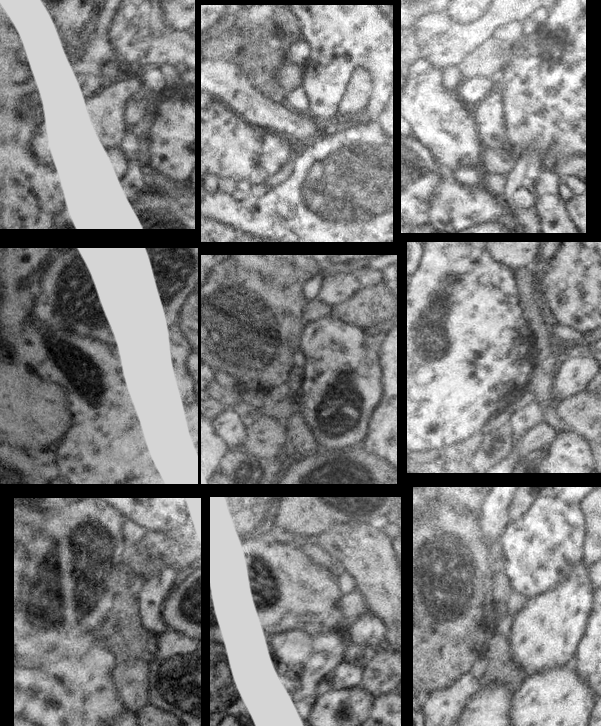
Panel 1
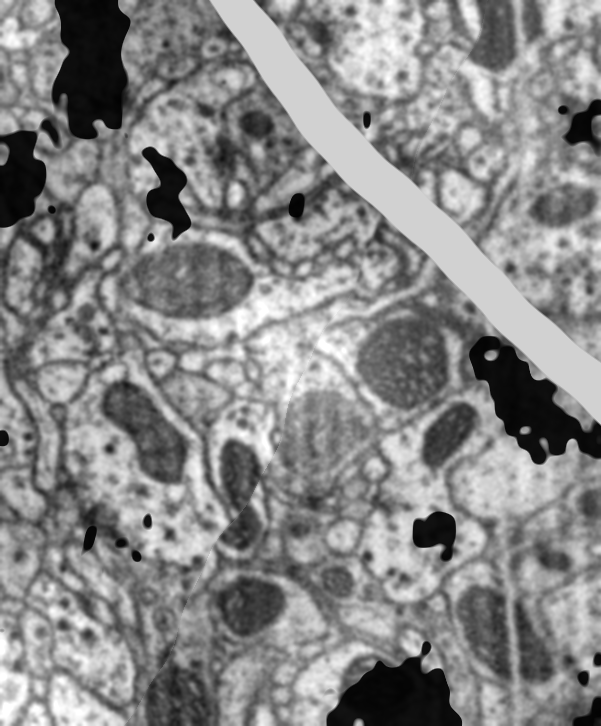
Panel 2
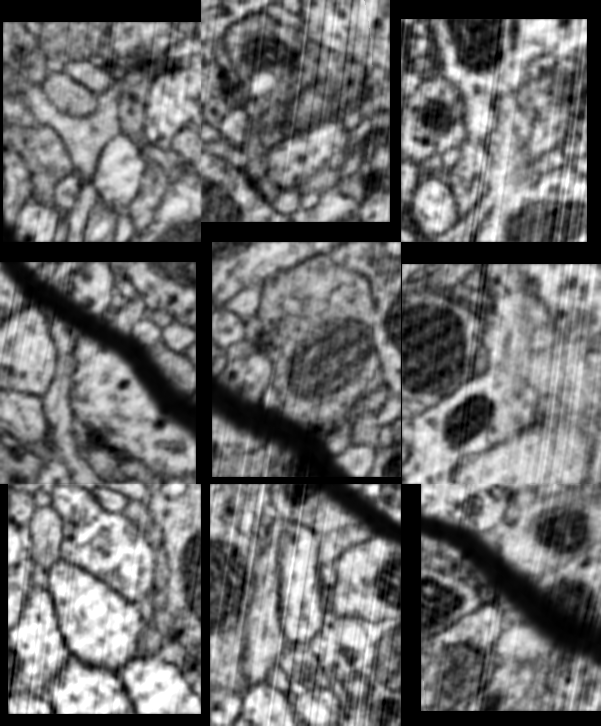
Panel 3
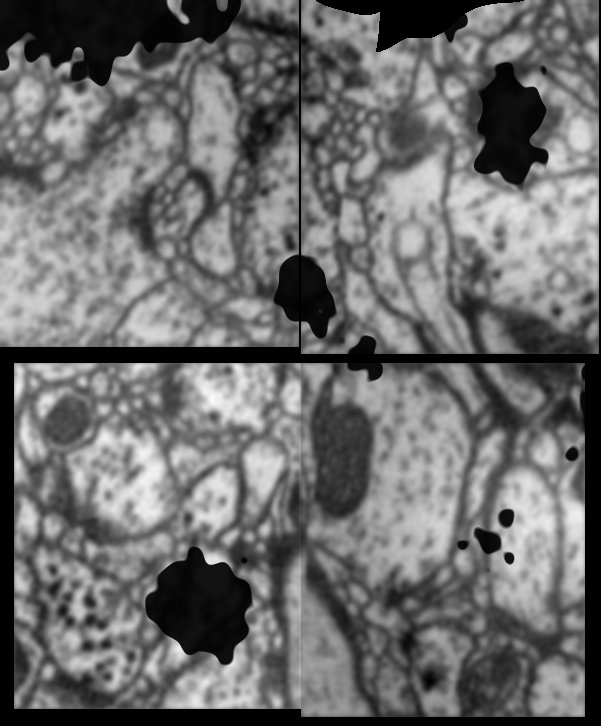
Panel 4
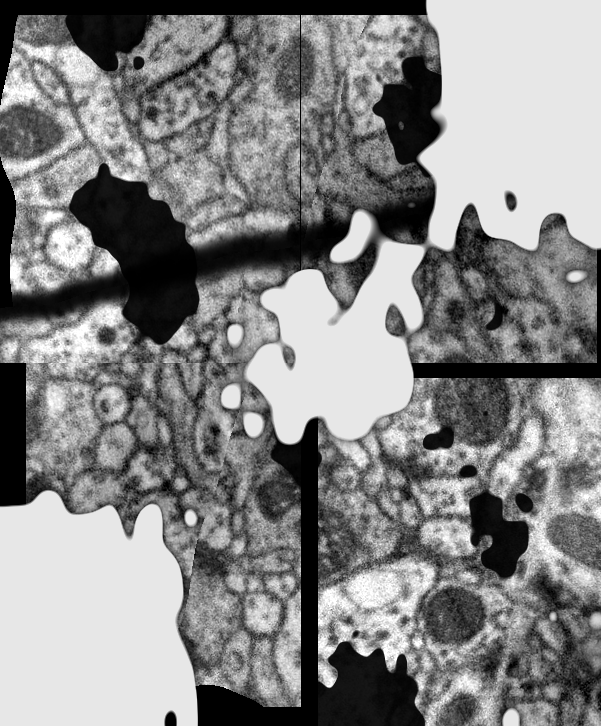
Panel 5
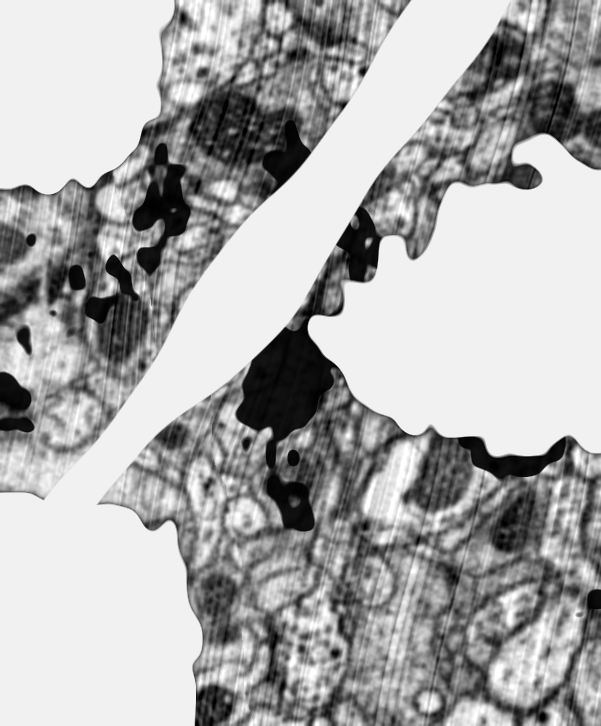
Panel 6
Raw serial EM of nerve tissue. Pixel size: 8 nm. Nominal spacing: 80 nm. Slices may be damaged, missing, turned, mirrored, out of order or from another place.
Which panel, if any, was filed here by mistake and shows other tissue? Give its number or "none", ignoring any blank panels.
4

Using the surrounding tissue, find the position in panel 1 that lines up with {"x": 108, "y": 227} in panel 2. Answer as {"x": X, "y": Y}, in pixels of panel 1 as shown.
{"x": 409, "y": 102}

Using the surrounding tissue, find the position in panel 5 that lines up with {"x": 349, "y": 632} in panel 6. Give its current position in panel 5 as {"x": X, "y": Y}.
{"x": 328, "y": 117}

